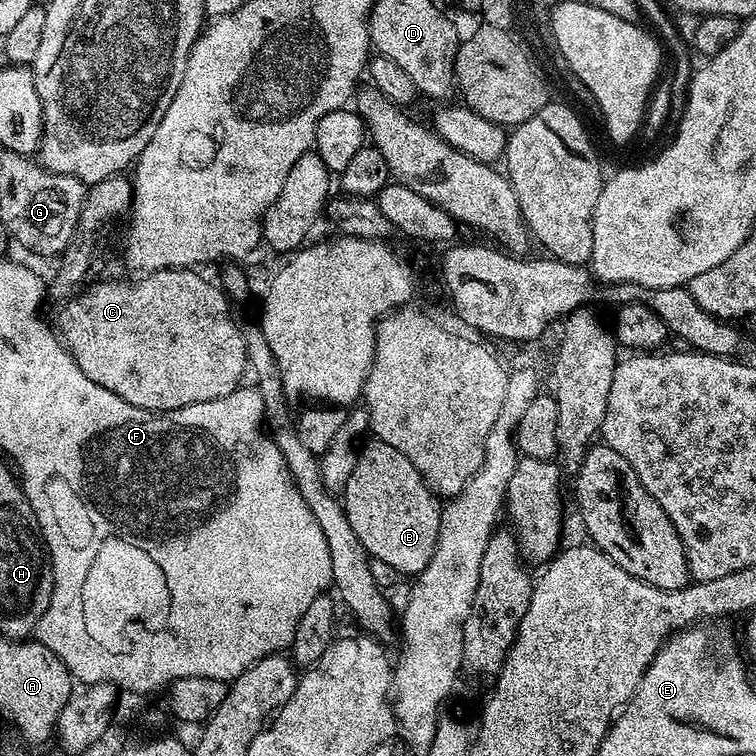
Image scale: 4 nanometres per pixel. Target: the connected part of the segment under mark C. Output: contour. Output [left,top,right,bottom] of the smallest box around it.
[59,268,248,412]

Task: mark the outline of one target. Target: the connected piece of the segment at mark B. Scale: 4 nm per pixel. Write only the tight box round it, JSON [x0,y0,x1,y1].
[342,438,441,578]

